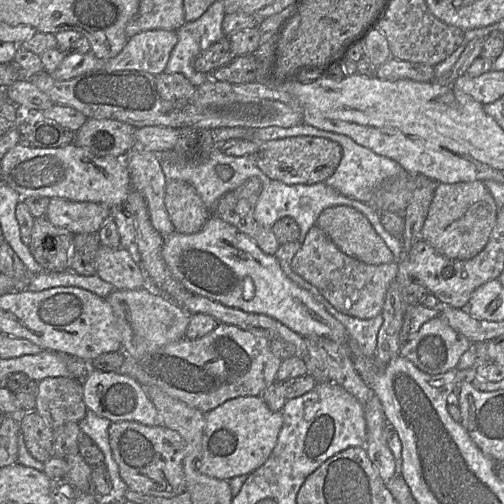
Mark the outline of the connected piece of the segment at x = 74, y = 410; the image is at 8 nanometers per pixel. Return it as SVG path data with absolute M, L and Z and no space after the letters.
M74 377L45 378L38 383L36 412L55 430L67 423L79 423L87 413L83 386Z

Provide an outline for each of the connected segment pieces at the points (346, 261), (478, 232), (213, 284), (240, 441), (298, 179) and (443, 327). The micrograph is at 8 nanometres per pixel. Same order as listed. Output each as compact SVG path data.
M316 225L309 229L290 264L292 270L314 285L335 309L360 319L381 314L387 290L398 274L396 262L371 265L346 255Z
M482 181L437 184L421 239L450 259L469 260L488 243L497 213L495 201Z
M210 215L202 229L194 234L181 234L174 231L165 237L162 257L174 278L191 293L244 312L267 315L303 337L320 336L339 343L349 342L344 325L307 290L291 280L274 255L265 254L250 237L216 216Z
M261 396L227 400L205 414L199 471L212 478L231 480L261 467L274 450L283 426L282 412L270 410Z
M298 136L260 142L258 149L250 156L255 165L272 180L287 185L311 185L326 181L335 172L342 158L342 148L326 138Z
M436 316L403 342L400 354L421 371L436 375L457 367L472 342Z

